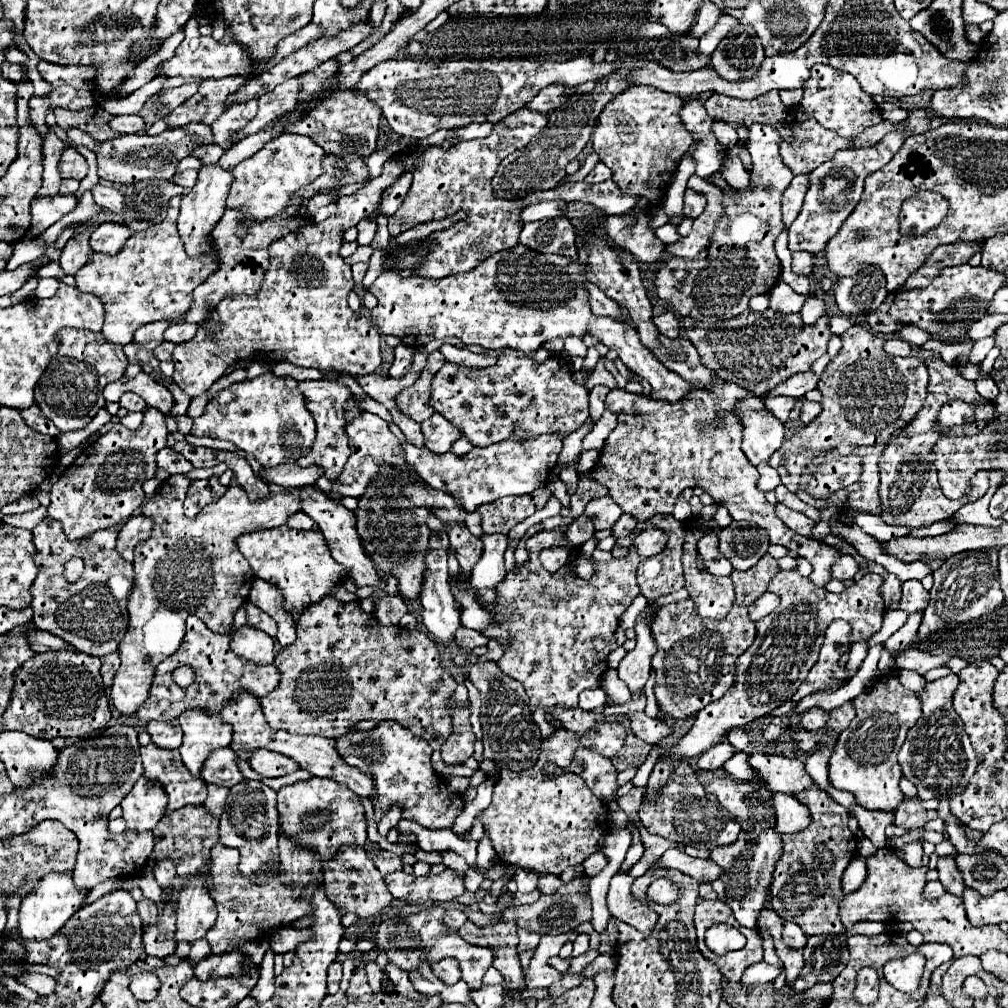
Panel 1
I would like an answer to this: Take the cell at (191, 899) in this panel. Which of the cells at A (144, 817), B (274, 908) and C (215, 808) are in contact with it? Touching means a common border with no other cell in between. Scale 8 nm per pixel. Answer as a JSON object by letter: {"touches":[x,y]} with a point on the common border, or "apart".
{"A":"apart","B":{"touches":[214,904]},"C":"apart"}

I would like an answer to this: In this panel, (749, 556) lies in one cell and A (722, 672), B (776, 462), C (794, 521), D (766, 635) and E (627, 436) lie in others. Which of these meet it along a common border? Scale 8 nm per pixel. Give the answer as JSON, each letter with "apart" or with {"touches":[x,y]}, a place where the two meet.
{"A":{"touches":[751,566]},"B":"apart","C":"apart","D":"apart","E":{"touches":[755,525]}}

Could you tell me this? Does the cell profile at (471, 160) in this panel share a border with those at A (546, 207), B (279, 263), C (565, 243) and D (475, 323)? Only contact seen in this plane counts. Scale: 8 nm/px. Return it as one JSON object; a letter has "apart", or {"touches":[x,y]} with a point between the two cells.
{"A":{"touches":[521,215]},"B":{"touches":[417,159]},"C":{"touches":[520,233]},"D":{"touches":[456,273]}}

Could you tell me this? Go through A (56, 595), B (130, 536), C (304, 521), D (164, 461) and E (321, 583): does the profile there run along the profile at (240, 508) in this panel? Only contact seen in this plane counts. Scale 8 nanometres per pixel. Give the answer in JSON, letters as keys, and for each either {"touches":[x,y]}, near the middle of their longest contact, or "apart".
{"A":{"touches":[126,606]},"B":{"touches":[148,537]},"C":{"touches":[292,515]},"D":{"touches":[178,473]},"E":{"touches":[243,554]}}

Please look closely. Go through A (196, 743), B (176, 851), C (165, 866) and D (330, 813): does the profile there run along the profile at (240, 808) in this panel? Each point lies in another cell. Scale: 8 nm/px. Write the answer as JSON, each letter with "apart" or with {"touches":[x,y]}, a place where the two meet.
{"A":"apart","B":{"touches":[218,829]},"C":"apart","D":{"touches":[277,810]}}

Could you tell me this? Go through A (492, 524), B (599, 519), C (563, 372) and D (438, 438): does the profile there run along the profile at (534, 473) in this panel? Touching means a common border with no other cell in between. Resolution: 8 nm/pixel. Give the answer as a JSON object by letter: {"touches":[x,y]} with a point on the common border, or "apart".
{"A":{"touches":[509,496]},"B":"apart","C":{"touches":[519,438]},"D":{"touches":[435,452]}}

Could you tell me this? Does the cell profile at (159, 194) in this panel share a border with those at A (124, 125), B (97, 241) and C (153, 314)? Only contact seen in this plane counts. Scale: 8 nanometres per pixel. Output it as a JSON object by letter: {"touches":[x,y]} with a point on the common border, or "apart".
{"A":"apart","B":{"touches":[125,225]},"C":{"touches":[161,220]}}

